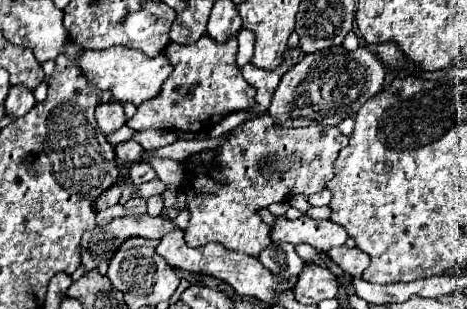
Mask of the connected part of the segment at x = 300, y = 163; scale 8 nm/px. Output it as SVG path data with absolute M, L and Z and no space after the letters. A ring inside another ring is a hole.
M265 112L253 116L237 126L229 140L215 150L215 158L199 168L187 168L181 192L187 196L189 204L189 226L185 230L185 242L189 246L203 246L209 242L219 242L227 250L241 252L257 258L269 240L269 226L259 218L257 208L267 208L273 202L285 202L291 194L315 194L327 186L333 178L333 162L343 146L347 146L347 136L335 130L333 126L307 126L307 128L277 128L271 122L271 116Z

